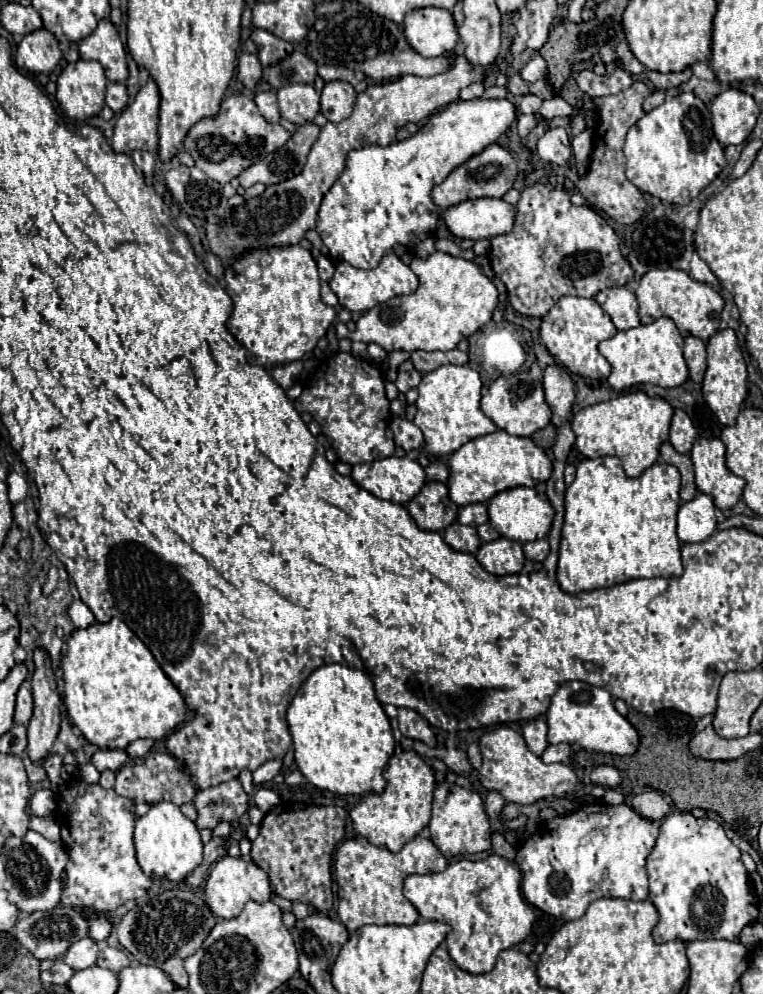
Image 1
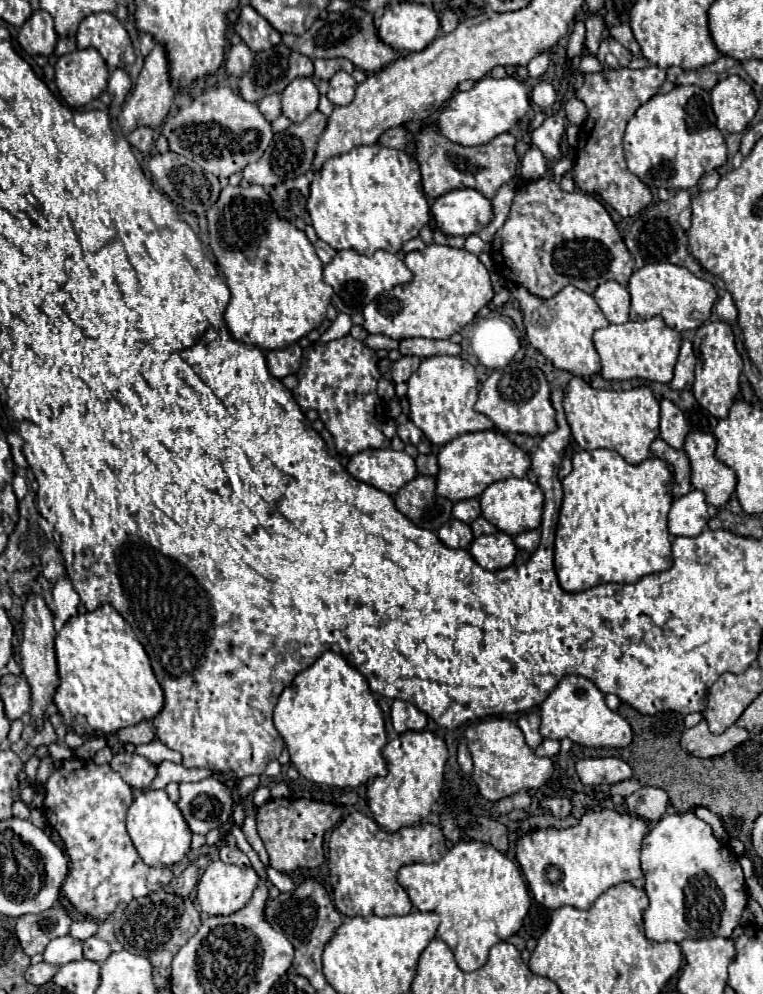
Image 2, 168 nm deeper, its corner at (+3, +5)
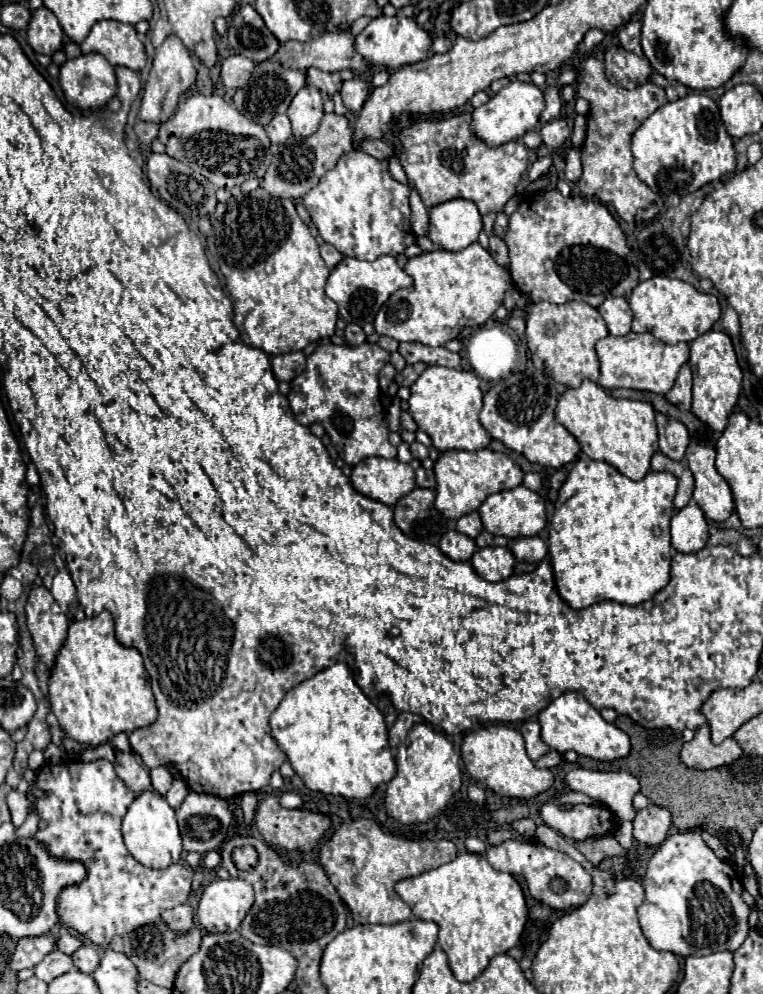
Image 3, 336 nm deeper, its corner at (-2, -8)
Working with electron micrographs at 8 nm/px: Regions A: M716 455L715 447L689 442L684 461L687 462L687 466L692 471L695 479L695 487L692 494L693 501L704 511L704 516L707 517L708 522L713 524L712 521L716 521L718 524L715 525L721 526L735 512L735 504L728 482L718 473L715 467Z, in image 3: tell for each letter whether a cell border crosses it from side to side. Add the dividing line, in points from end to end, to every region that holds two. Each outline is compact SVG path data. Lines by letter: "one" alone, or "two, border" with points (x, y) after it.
A: one

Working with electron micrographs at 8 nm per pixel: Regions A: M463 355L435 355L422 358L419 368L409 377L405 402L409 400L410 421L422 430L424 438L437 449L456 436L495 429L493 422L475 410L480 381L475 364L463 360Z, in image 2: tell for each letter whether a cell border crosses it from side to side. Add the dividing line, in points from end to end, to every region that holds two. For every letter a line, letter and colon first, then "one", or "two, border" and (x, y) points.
A: one

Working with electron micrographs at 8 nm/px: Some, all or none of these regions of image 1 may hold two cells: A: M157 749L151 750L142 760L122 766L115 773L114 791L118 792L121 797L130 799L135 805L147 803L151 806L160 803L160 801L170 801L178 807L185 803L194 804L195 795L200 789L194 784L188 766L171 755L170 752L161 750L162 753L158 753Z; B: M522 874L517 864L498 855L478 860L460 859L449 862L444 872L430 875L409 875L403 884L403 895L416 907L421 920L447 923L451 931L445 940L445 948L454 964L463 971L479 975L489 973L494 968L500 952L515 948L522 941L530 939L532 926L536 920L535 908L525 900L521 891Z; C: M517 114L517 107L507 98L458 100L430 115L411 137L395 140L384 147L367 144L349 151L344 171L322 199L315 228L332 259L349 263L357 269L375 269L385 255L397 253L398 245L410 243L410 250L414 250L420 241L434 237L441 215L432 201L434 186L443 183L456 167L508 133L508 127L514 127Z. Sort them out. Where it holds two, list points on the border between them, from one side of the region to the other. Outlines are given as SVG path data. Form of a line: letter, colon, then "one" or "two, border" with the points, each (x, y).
A: one
B: one
C: one

